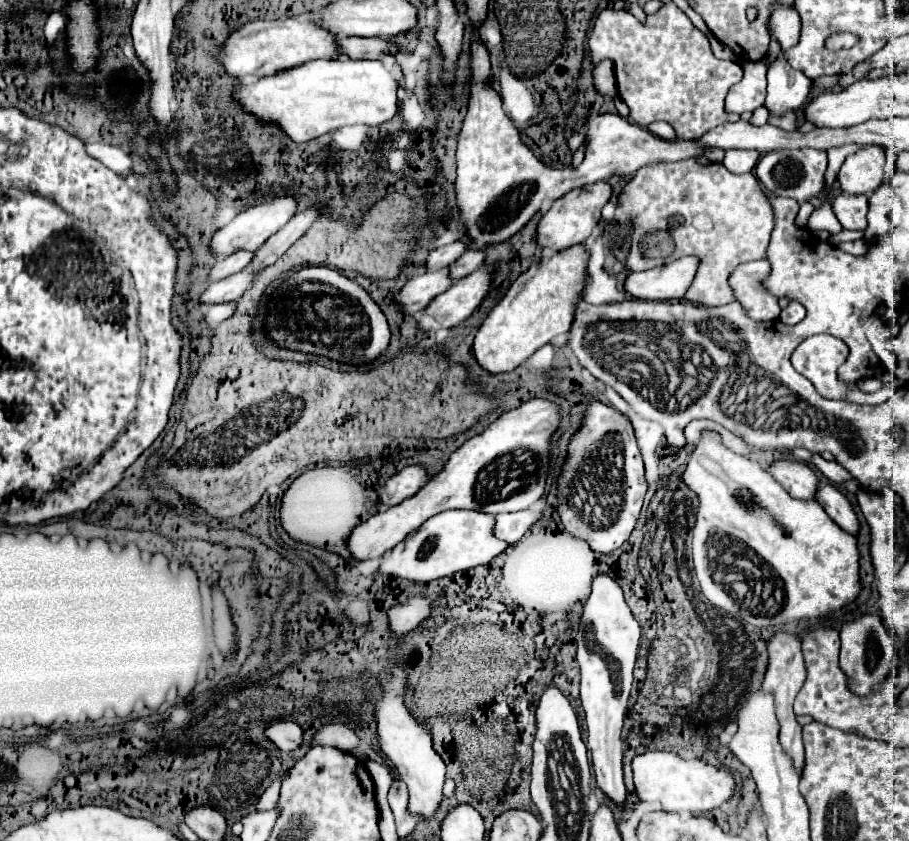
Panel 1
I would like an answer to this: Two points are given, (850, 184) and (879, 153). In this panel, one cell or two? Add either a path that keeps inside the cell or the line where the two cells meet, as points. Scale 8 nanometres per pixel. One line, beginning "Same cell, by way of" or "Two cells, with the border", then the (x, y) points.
Same cell, by way of (871, 174)

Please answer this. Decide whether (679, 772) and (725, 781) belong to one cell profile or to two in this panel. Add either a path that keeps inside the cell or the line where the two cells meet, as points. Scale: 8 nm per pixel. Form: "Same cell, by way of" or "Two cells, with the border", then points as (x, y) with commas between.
Same cell, by way of (702, 777)

